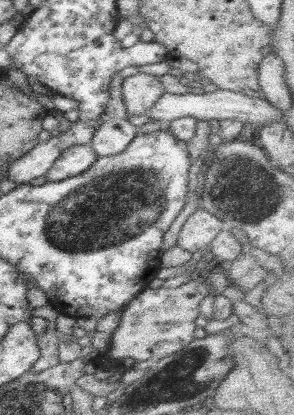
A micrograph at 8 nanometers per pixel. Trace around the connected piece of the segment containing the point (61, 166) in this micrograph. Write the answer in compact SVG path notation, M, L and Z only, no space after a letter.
M75 144L60 153L45 176L48 181L56 182L82 174L82 172L87 172L97 158L96 152L89 144Z

